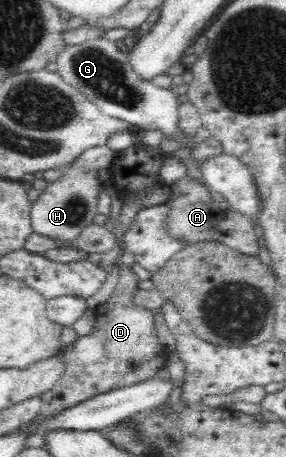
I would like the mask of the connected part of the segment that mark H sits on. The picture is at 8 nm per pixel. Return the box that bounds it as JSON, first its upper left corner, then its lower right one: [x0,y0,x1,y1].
[30,145,115,248]

